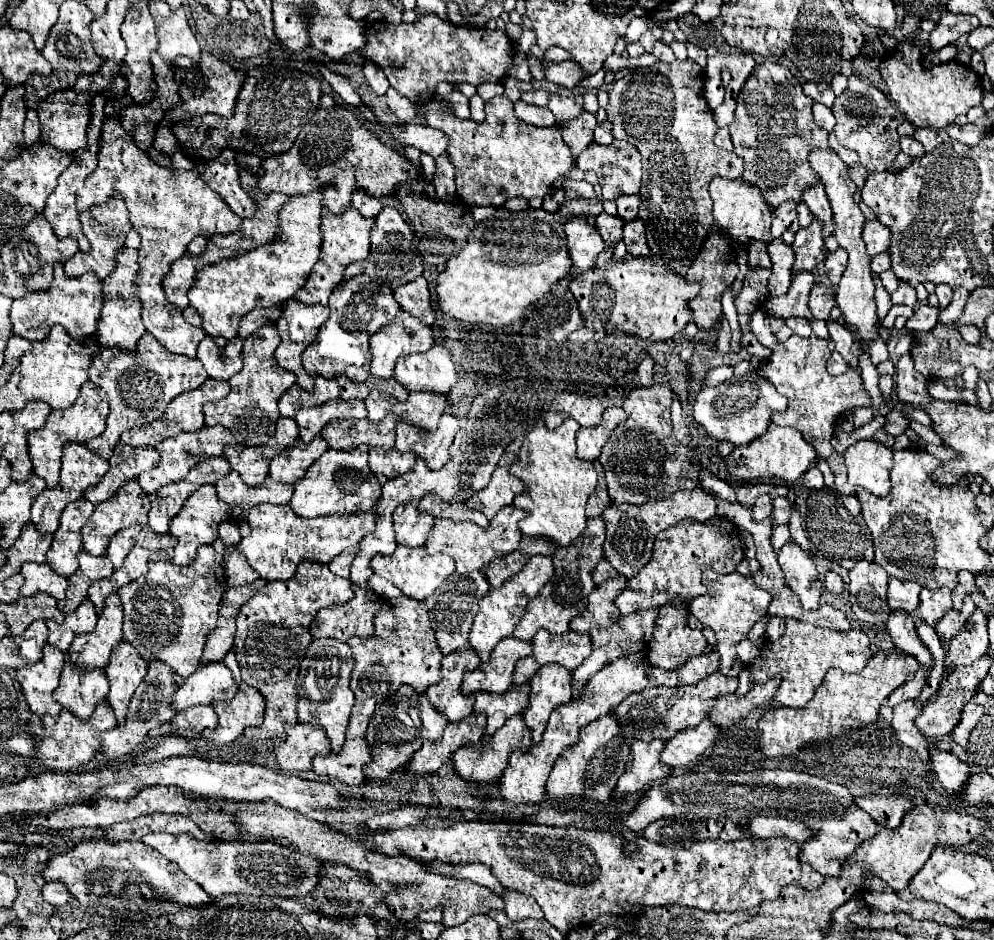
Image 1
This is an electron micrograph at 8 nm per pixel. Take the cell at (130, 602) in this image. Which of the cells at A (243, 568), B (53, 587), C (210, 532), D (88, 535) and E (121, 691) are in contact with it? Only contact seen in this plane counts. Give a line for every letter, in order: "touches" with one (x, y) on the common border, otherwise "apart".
A: touches (223, 571)
B: apart
C: touches (192, 559)
D: apart
E: touches (136, 650)

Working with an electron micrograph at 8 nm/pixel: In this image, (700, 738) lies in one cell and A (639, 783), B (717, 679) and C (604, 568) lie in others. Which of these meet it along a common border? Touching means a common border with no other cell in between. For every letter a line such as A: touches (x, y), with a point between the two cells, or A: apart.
A: touches (662, 761)
B: touches (687, 728)
C: apart

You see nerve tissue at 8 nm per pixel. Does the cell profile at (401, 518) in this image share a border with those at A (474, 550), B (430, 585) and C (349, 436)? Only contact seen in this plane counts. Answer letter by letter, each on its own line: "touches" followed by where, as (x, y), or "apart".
A: touches (428, 531)
B: touches (411, 545)
C: apart

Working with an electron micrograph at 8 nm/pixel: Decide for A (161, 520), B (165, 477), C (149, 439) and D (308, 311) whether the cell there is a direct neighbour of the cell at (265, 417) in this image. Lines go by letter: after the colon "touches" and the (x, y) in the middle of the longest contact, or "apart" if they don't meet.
A: apart
B: touches (228, 429)
C: touches (215, 400)
D: touches (276, 359)

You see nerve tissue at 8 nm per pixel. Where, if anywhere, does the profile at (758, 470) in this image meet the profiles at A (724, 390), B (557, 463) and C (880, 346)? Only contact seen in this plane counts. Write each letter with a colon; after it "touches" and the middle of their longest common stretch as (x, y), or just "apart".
A: touches (756, 437)
B: apart
C: apart

